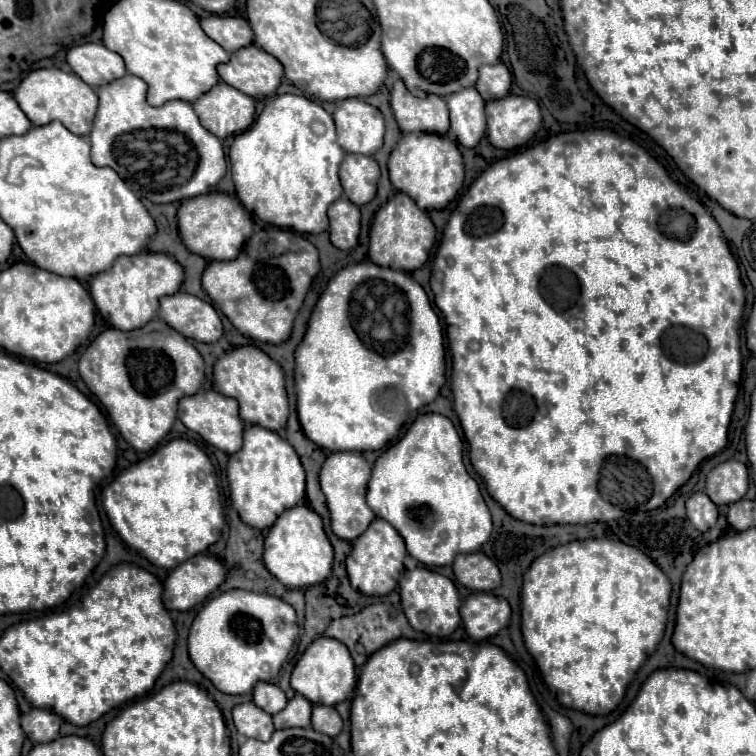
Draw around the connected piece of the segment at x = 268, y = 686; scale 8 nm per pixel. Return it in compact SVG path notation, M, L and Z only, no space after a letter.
M257 683L255 689L253 689L253 701L263 711L267 711L269 715L275 715L275 713L279 713L285 707L287 697L281 691L281 687L277 687L273 683Z

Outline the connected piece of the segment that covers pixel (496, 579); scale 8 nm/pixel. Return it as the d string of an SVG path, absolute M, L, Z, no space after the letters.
M483 551L459 553L453 563L455 577L461 585L473 591L493 591L501 585L499 567L485 557Z

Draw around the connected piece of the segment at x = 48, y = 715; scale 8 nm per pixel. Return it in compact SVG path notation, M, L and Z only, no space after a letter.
M33 707L29 713L25 713L21 717L21 727L33 743L47 743L47 741L53 741L59 737L61 721L63 719L57 713L53 713L49 709Z

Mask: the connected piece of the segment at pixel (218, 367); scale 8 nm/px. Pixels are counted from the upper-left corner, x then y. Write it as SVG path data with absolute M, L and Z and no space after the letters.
M241 345L227 351L223 357L217 359L213 367L213 381L219 393L239 401L239 417L245 423L261 425L271 431L281 431L285 427L289 407L283 369L265 351L257 349L255 345Z

